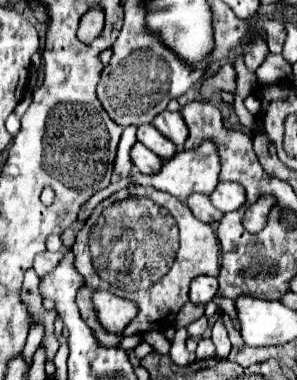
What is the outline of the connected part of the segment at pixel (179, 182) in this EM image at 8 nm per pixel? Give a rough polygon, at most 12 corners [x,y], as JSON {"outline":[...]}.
{"outline":[[212,141],[178,151],[156,175],[134,175],[180,201],[218,185]]}

